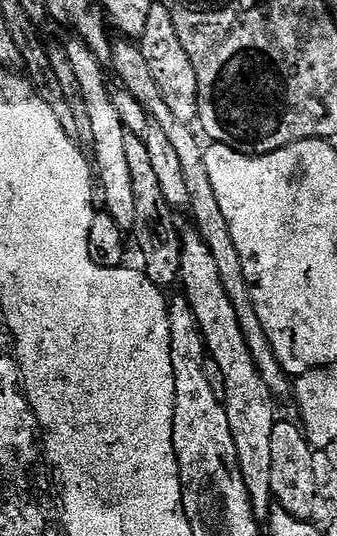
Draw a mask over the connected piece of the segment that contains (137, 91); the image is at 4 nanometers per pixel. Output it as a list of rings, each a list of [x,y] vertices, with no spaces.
[[[118,37],[113,40],[110,49],[110,63],[112,71],[118,74],[121,86],[151,117],[153,126],[164,129],[168,136],[168,142],[172,144],[172,150],[178,154],[180,165],[184,172],[184,182],[188,189],[189,214],[194,214],[193,226],[200,233],[200,237],[206,245],[212,257],[216,260],[220,281],[224,284],[224,291],[228,293],[228,299],[232,301],[232,309],[236,309],[236,317],[240,321],[240,331],[244,333],[244,341],[248,341],[248,351],[252,353],[252,359],[256,361],[256,369],[268,385],[268,389],[275,397],[289,396],[292,391],[291,376],[286,374],[280,365],[272,345],[268,341],[268,333],[264,333],[264,325],[260,325],[260,317],[256,317],[254,302],[250,296],[248,277],[244,277],[244,265],[240,265],[240,253],[236,253],[236,245],[232,242],[232,233],[228,229],[228,221],[224,221],[224,212],[220,209],[220,201],[216,201],[216,193],[212,189],[212,180],[208,178],[208,165],[204,165],[204,143],[196,134],[195,128],[184,121],[176,121],[172,109],[164,101],[164,93],[160,93],[160,85],[156,85],[156,77],[152,77],[152,69],[148,69],[148,61],[144,61],[144,53],[137,42],[126,37]]]

